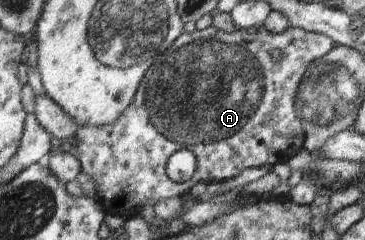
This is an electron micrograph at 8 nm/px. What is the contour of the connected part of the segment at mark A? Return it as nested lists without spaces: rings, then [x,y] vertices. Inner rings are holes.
[[[213,26],[203,30],[195,30],[187,33],[183,32],[170,43],[167,50],[157,56],[157,64],[151,65],[143,75],[143,80],[139,83],[133,102],[123,111],[117,120],[111,124],[92,127],[85,125],[79,127],[74,137],[77,146],[77,158],[79,159],[82,173],[88,174],[96,186],[96,199],[100,202],[103,210],[112,214],[120,215],[125,220],[139,214],[139,208],[143,208],[147,203],[152,206],[161,199],[181,197],[190,192],[194,184],[204,182],[206,185],[211,182],[228,181],[235,178],[242,170],[251,167],[273,166],[281,162],[287,163],[292,156],[299,154],[305,148],[306,133],[303,132],[302,123],[295,112],[295,99],[299,83],[311,62],[325,56],[331,49],[335,48],[334,40],[321,33],[309,32],[299,27],[289,27],[287,30],[277,34],[271,34],[264,26],[254,29],[237,29],[235,32],[226,33]],[[181,149],[190,150],[196,158],[196,171],[193,176],[185,182],[173,182],[166,173],[166,164],[174,152]]]

